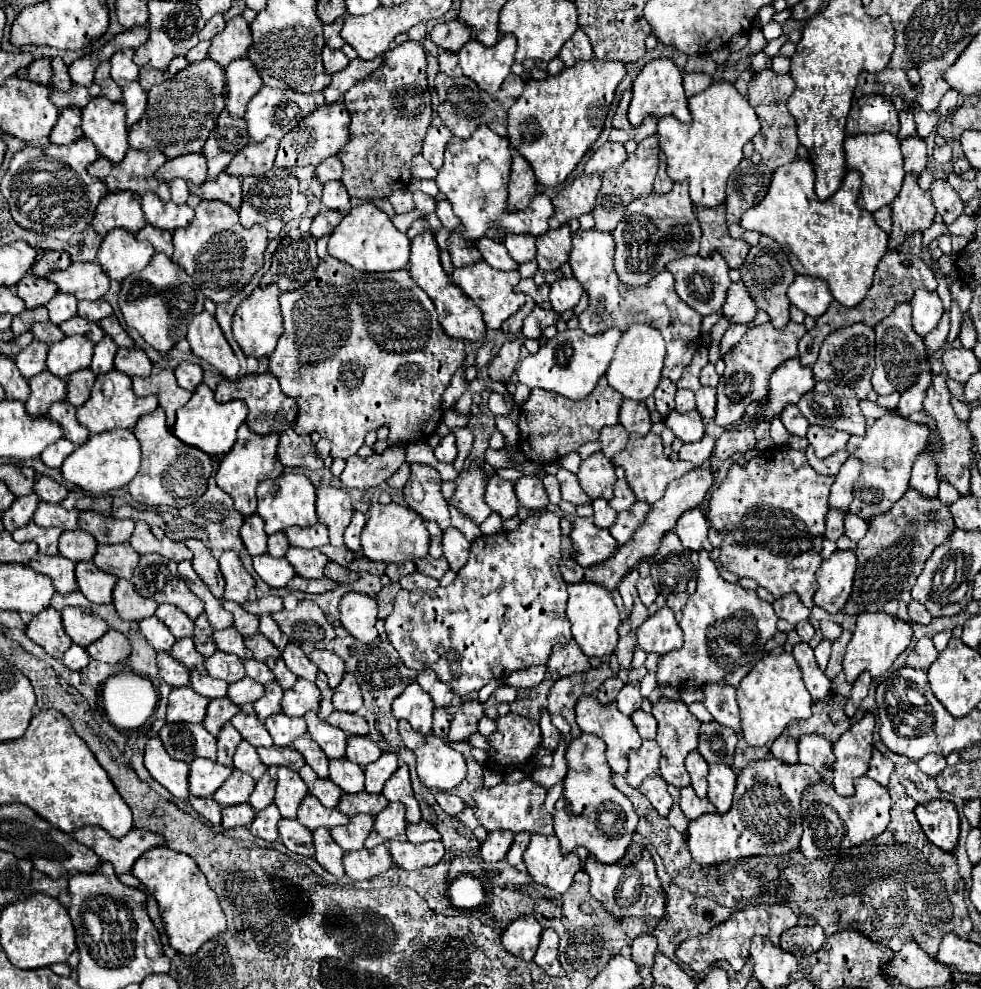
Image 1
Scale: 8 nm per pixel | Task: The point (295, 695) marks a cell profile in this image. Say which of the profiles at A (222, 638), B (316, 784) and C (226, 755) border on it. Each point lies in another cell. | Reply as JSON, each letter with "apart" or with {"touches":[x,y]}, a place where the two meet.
{"A":"apart","B":"apart","C":"apart"}

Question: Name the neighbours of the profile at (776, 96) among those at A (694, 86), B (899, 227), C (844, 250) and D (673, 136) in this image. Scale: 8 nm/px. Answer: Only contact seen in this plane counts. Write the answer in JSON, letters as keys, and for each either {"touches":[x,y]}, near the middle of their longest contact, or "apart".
{"A":"apart","B":"apart","C":{"touches":[785,164]},"D":{"touches":[756,116]}}

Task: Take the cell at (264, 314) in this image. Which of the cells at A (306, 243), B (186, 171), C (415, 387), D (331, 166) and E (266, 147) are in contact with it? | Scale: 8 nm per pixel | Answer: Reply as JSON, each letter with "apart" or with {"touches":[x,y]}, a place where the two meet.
{"A":{"touches":[276,286]},"B":"apart","C":{"touches":[282,331]},"D":"apart","E":"apart"}

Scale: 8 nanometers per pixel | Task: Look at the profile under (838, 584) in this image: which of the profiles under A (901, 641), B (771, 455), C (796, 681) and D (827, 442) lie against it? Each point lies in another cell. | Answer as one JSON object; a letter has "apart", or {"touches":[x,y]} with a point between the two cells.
{"A":"apart","B":{"touches":[816,582]},"C":"apart","D":"apart"}

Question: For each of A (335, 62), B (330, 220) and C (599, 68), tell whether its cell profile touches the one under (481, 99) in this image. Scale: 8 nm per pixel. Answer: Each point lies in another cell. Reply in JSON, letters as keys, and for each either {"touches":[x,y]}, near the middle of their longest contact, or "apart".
{"A":"apart","B":"apart","C":{"touches":[510,107]}}

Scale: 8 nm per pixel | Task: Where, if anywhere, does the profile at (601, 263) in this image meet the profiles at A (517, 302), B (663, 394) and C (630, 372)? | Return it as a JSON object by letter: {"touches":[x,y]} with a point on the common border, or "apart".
{"A":"apart","B":{"touches":[669,378]},"C":{"touches":[658,332]}}

